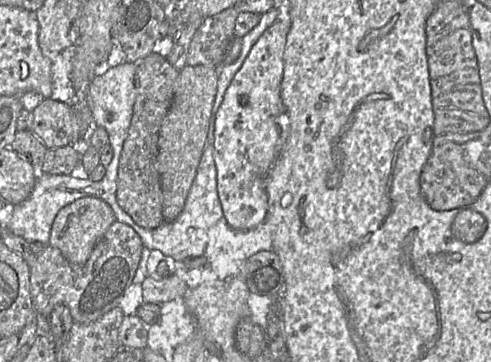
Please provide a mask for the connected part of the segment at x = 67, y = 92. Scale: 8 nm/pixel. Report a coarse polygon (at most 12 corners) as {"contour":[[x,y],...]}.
{"contour":[[74,48],[48,56],[50,98],[73,100],[70,79]]}

